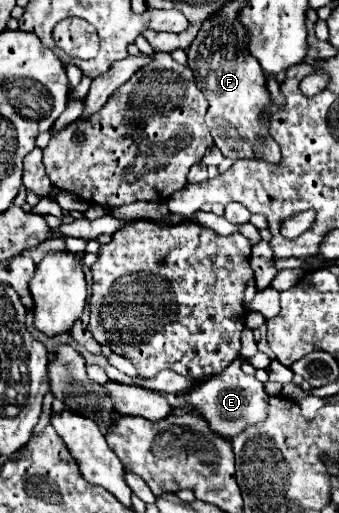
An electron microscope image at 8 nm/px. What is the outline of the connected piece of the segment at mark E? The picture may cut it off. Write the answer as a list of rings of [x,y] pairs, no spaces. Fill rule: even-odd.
[[[236,360],[236,364],[230,364],[224,372],[214,374],[208,380],[196,384],[186,394],[186,402],[194,408],[194,412],[200,414],[208,422],[212,432],[216,432],[218,436],[226,440],[232,440],[246,426],[266,420],[268,400],[270,400],[270,394],[264,390],[262,382],[258,382],[254,376],[246,376],[240,370],[240,360]]]

